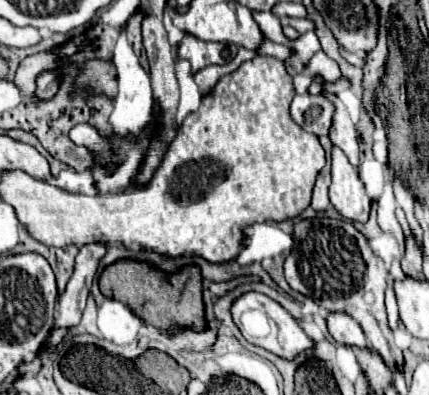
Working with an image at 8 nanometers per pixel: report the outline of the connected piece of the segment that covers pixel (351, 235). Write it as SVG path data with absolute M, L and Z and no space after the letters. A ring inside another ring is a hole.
M316 216L316 218L308 218L308 220L294 220L292 240L294 240L294 248L284 262L284 276L286 276L286 282L290 284L290 288L304 294L304 296L310 296L326 312L346 312L346 314L350 314L362 326L366 340L380 352L380 356L390 366L404 364L402 352L394 344L394 336L392 336L392 332L388 328L388 320L386 320L384 290L386 290L386 282L388 282L388 270L386 270L384 262L370 248L366 236L348 220Z

